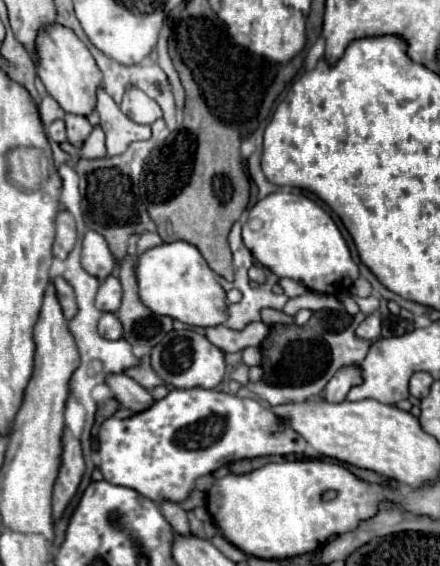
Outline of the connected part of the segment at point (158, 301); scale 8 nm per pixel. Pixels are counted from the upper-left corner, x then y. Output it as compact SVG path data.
M187 241L163 243L145 251L139 257L137 283L141 301L157 315L167 315L185 325L203 329L217 327L227 321L225 289L215 279L215 273L209 269L199 249Z

